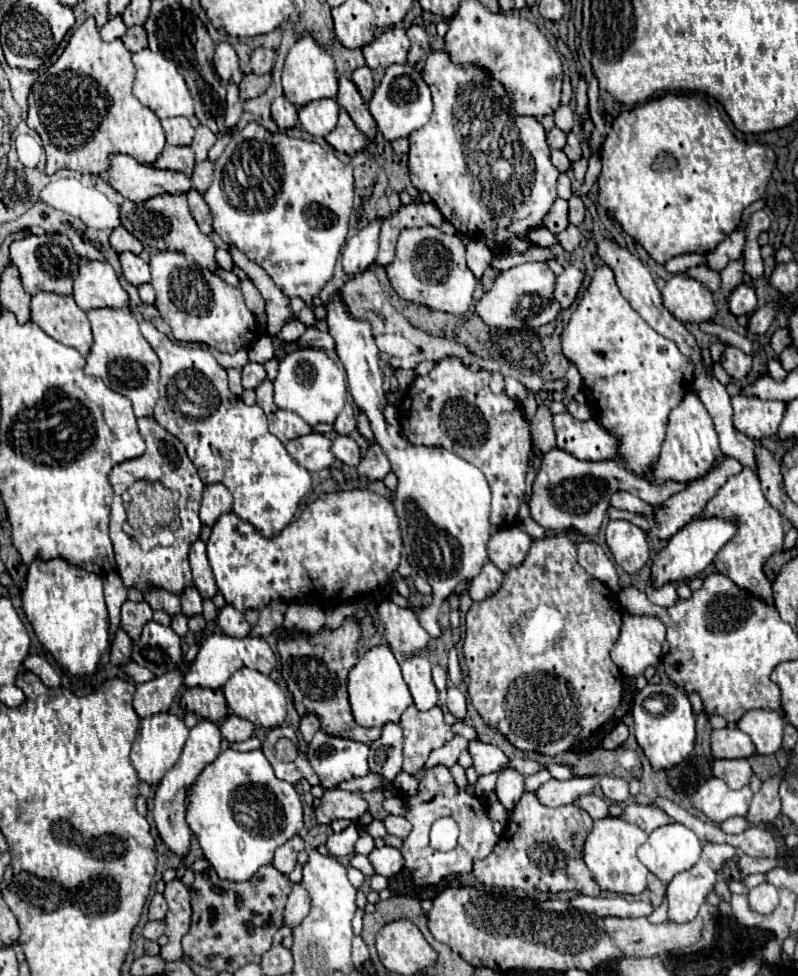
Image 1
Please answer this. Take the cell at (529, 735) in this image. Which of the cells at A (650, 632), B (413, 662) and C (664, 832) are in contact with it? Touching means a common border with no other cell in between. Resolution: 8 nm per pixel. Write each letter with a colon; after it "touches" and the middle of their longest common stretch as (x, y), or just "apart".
A: touches (614, 645)
B: apart
C: apart

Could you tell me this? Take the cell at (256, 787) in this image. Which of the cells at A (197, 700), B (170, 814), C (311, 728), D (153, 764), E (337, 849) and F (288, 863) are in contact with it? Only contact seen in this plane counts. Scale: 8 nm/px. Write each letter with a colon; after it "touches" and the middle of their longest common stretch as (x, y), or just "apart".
A: apart
B: touches (188, 791)
C: apart
D: apart
E: apart
F: touches (281, 844)

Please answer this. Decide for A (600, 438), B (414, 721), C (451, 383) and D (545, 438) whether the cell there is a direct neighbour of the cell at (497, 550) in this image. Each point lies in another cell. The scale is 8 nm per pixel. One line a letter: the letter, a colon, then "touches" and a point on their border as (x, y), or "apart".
A: apart
B: apart
C: touches (505, 528)
D: apart

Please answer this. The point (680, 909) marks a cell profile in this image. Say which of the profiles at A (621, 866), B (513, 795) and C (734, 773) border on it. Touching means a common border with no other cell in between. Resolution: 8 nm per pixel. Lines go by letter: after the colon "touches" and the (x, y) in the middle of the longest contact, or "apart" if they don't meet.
A: apart
B: apart
C: apart

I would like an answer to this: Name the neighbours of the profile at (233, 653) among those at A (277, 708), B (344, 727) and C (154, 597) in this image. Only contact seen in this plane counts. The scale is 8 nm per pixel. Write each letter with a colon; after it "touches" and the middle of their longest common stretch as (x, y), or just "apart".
A: touches (247, 667)
B: touches (278, 658)
C: apart

